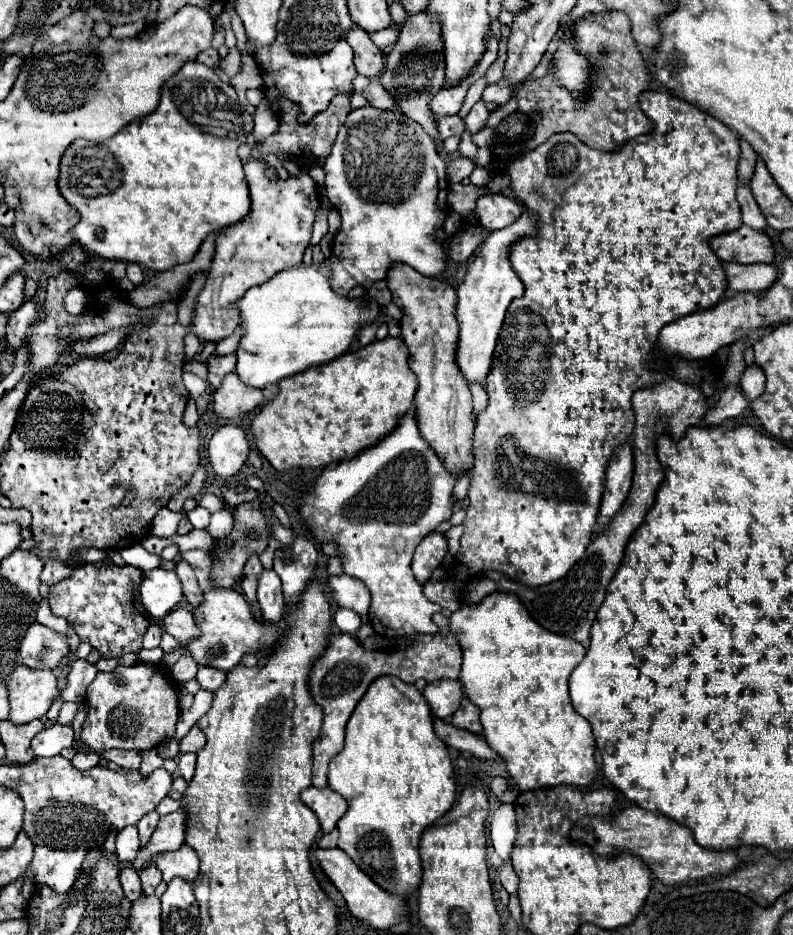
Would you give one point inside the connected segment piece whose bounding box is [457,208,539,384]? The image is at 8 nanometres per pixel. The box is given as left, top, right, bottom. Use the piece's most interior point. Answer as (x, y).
(490, 284)

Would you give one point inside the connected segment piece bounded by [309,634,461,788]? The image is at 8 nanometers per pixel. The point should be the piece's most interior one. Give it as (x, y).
(340, 677)

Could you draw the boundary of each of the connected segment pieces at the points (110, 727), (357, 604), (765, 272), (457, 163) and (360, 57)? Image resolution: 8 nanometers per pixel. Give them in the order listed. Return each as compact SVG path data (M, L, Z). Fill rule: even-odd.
M137 662L133 666L119 666L115 672L97 672L97 678L87 690L87 704L89 704L89 716L83 724L81 738L91 750L109 750L109 748L123 748L123 750L151 750L157 748L163 742L173 740L175 726L179 720L179 696L175 682L169 682L169 676L165 676L167 670L159 664L149 662ZM117 678L123 678L125 684L117 684Z
M339 574L339 576L331 576L327 580L329 590L333 600L343 606L343 608L351 608L357 614L367 614L369 604L371 604L371 596L369 590L365 588L365 584L361 584L361 580L351 578L347 574Z
M723 264L729 280L729 292L763 292L777 280L777 268L773 264Z
M458 157L447 167L447 176L450 183L459 183L465 178L469 178L475 165L466 157Z
M351 28L345 36L345 40L349 42L349 46L355 52L355 68L359 74L367 76L367 78L377 78L381 76L381 72L385 70L385 54L381 48L377 48L369 34L361 28Z

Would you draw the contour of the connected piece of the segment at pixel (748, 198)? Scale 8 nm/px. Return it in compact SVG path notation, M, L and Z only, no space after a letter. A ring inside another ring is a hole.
M739 180L739 186L737 186L737 200L741 204L741 214L743 214L743 222L751 228L757 228L757 230L765 230L767 222L765 222L765 216L761 212L761 208L757 206L753 194L751 194L751 188L749 184L741 182Z

